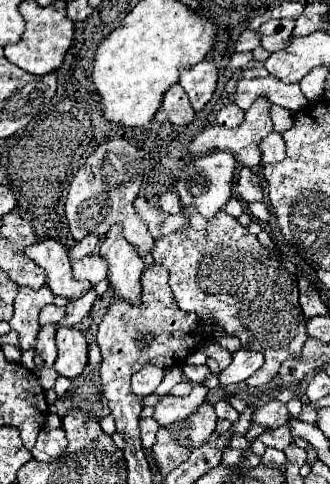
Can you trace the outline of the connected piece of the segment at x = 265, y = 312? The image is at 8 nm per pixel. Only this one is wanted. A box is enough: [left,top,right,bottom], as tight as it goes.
[153,208,307,388]

